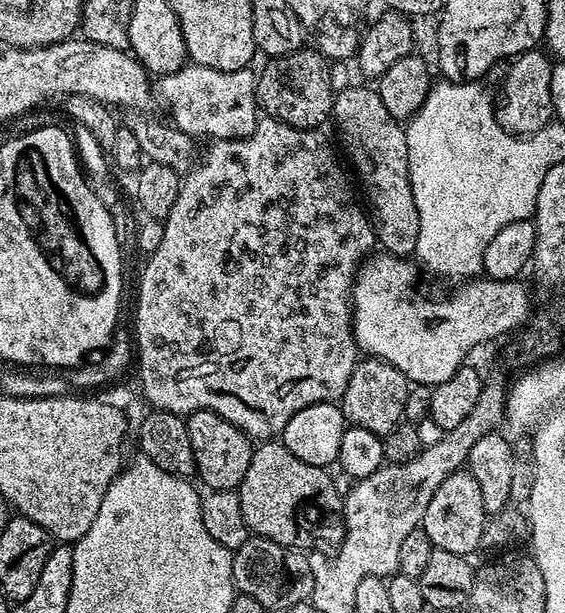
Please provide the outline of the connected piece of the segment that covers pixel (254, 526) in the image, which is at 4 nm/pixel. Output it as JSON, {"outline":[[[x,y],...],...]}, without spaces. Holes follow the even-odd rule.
{"outline":[[[260,441],[252,449],[249,472],[245,472],[237,491],[248,531],[282,546],[298,547],[303,552],[326,551],[327,542],[331,548],[338,547],[340,535],[331,534],[327,522],[340,521],[345,498],[341,490],[339,494],[334,480],[327,474],[330,473],[324,467],[297,460],[297,456],[293,456],[293,452],[289,452],[289,448],[285,448],[282,441]],[[310,506],[315,506],[316,512],[319,513],[315,518],[315,530],[319,535],[316,536],[315,542],[311,538],[303,538],[299,542],[299,526],[306,524],[307,509]]]}

